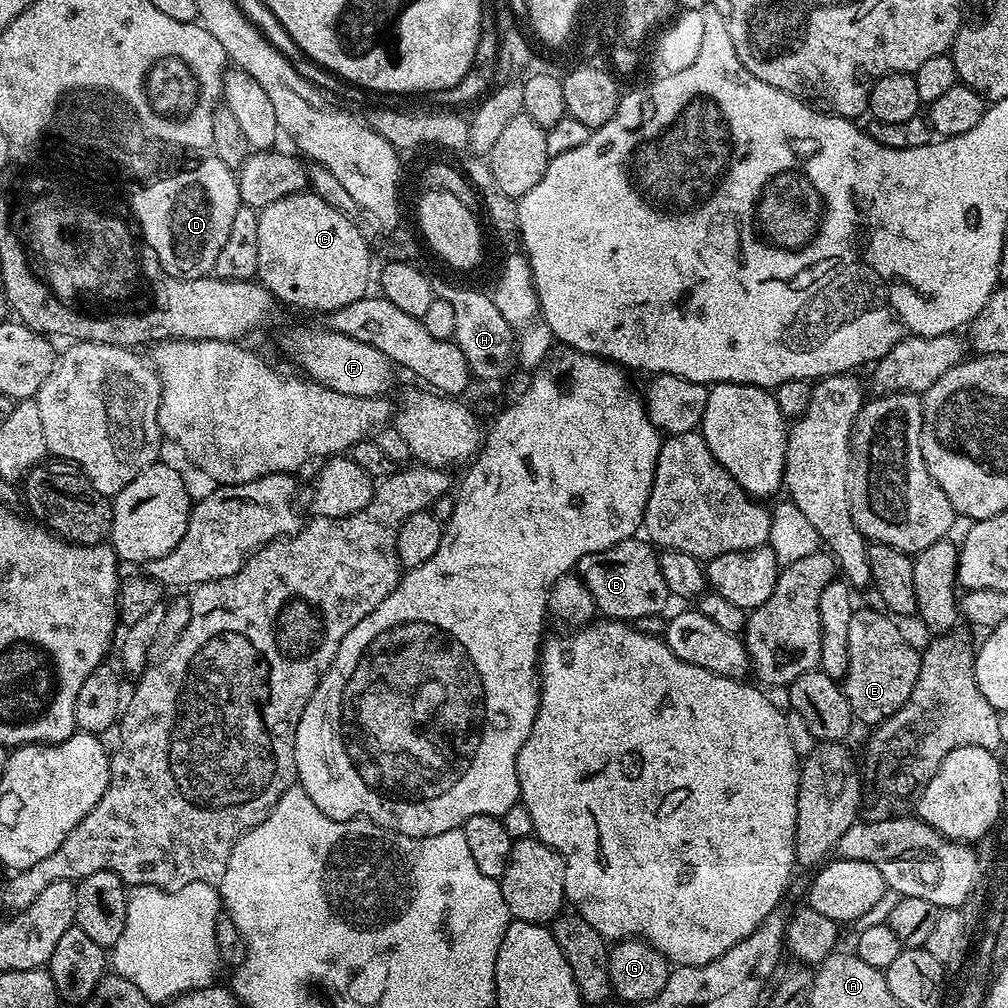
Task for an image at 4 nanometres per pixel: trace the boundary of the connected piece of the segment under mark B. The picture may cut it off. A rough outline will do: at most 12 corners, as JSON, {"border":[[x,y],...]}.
{"border":[[644,538],[586,554],[575,571],[597,613],[635,622],[670,601]]}

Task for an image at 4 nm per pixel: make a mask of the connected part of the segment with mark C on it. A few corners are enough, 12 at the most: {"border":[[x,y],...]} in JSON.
{"border":[[311,190],[259,209],[256,276],[327,314],[370,292],[373,249]]}

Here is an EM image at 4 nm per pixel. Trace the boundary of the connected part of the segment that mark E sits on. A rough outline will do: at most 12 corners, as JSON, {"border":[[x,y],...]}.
{"border":[[883,611],[850,618],[842,681],[867,726],[910,698],[921,653]]}

